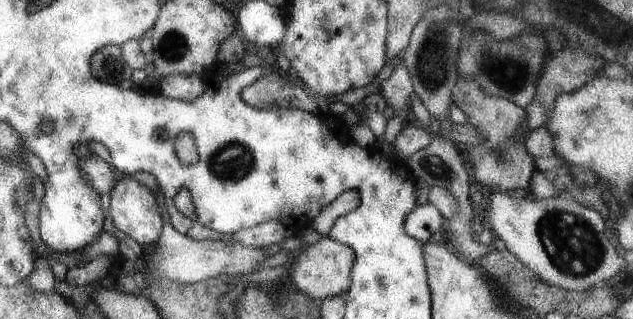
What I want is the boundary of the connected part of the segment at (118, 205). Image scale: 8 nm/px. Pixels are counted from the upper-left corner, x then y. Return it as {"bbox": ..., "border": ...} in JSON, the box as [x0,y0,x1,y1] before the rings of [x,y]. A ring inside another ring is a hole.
{"bbox":[108,175,163,247],"border":[[[129,175],[123,177],[110,190],[111,199],[108,214],[119,235],[133,238],[142,247],[153,245],[161,236],[163,226],[163,218],[155,194],[147,186],[130,178]]]}

